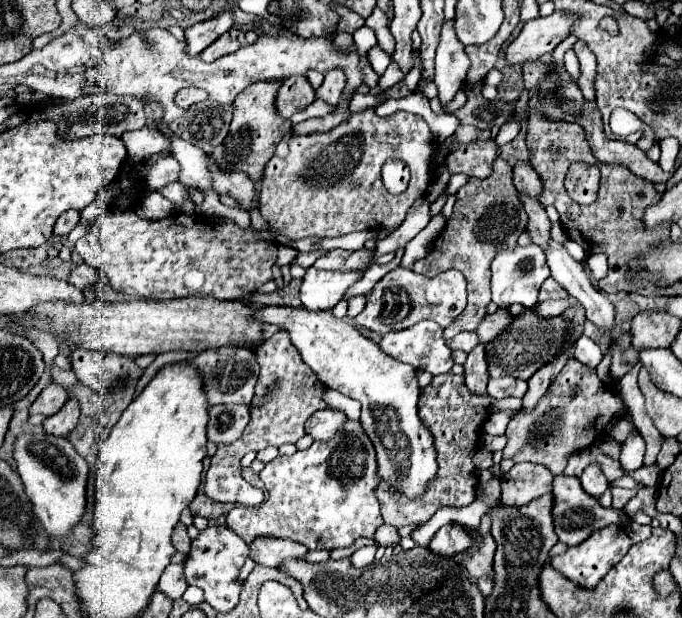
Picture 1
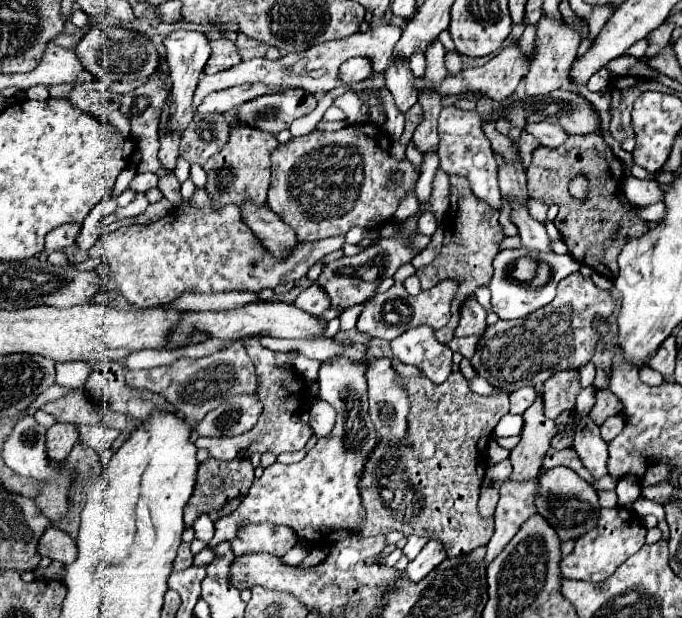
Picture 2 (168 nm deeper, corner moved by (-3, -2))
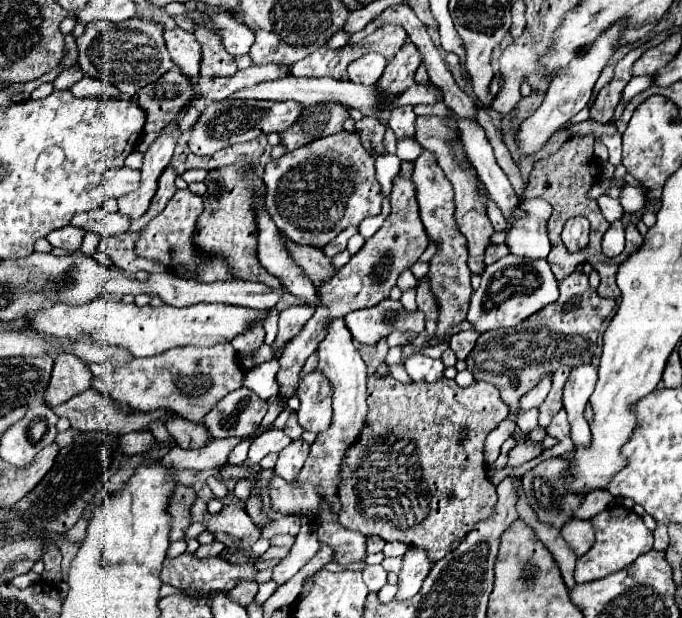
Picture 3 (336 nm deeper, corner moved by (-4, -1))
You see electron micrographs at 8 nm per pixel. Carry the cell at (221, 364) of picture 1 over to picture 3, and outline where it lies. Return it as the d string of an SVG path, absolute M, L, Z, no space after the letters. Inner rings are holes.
M217 344L211 348L171 348L159 356L137 358L129 364L115 366L115 370L103 378L95 378L93 386L109 396L113 402L121 400L135 410L149 412L157 408L167 408L179 416L201 422L203 416L231 390L241 388L245 370L239 364L237 352L231 344Z

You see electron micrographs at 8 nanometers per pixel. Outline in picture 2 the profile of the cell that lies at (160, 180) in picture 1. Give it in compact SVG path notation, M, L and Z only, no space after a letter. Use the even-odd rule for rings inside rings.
M136 173L132 177L128 189L134 191L134 193L144 193L144 191L156 187L156 185L158 185L158 175L154 175L154 173Z

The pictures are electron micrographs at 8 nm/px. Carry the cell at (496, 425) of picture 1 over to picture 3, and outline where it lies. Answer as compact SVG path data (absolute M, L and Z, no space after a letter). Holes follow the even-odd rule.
M533 408L533 410L525 412L525 414L521 414L519 420L517 420L517 426L519 426L519 430L521 430L523 434L529 434L529 432L537 426L537 410Z

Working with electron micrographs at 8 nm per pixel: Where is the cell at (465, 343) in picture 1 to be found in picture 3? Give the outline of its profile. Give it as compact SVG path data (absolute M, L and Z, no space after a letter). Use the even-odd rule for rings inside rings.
M475 330L459 332L459 334L455 334L455 336L451 338L449 346L451 346L451 350L457 354L457 358L459 358L459 360L465 360L465 358L467 358L467 354L473 350L473 346L475 346L475 340L477 340L477 338L479 338L479 334L477 334Z

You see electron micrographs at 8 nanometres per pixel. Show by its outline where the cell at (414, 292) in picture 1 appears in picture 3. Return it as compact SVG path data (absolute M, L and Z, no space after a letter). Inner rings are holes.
M387 298L381 300L381 304L375 304L375 308L349 312L345 316L345 324L357 342L375 344L395 330L423 332L425 316L419 312L419 308L415 312L407 312L399 300Z

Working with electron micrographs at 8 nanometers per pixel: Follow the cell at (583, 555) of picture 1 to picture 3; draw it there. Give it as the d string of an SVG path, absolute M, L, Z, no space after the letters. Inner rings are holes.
M615 506L609 510L603 510L591 518L591 524L595 528L595 544L587 554L577 558L575 566L575 580L577 582L593 582L599 578L605 578L613 572L619 572L627 568L639 554L649 552L653 548L653 534L643 524L641 516L635 514L629 508Z

